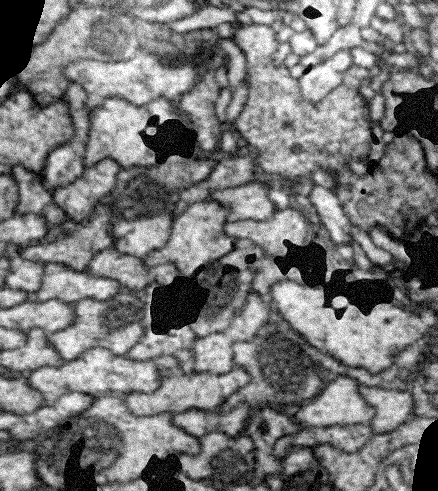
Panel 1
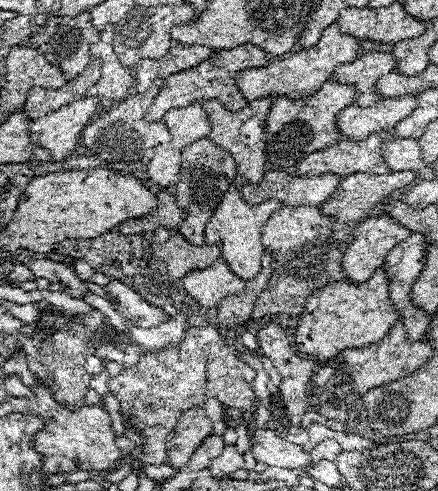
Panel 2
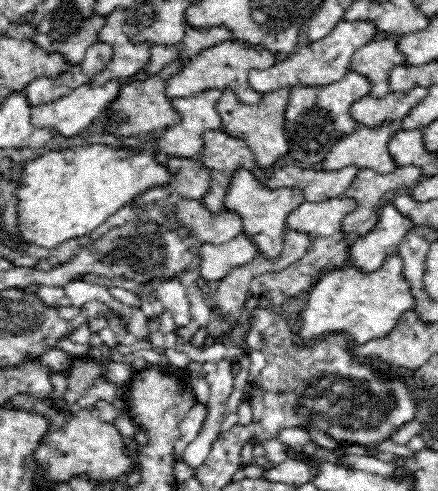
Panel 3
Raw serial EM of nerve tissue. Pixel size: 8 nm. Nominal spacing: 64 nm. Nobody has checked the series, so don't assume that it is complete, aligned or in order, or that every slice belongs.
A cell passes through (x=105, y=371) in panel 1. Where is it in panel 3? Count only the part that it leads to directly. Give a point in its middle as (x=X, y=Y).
(x=318, y=64)

